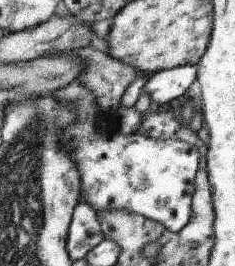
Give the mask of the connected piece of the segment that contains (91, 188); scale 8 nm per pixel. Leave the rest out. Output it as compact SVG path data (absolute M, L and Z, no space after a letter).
M76 81L76 83L70 83L52 94L55 95L59 104L70 104L77 115L77 119L70 126L61 130L61 140L67 147L67 151L71 151L78 168L79 180L81 181L79 199L86 200L95 213L102 210L123 209L158 222L171 232L177 232L182 229L182 226L186 225L190 217L193 181L200 157L194 144L169 136L157 139L144 136L142 133L131 133L122 136L118 134L116 127L107 130L104 127L104 123L99 126L100 130L95 137L94 124L97 118L102 119L100 117L102 113L97 109L97 103L92 92Z

